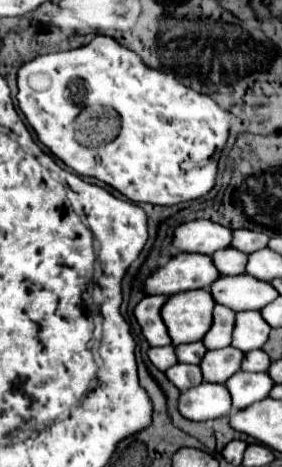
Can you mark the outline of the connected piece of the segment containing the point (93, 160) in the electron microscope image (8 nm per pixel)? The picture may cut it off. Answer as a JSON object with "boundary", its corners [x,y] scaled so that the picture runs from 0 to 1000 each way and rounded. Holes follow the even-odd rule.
{"boundary":[[[344,75],[316,96],[294,96],[294,101],[273,101],[273,105],[252,105],[252,109],[216,109],[216,113],[174,113],[174,118],[138,118],[138,122],[124,122],[117,131],[103,131],[103,135],[89,135],[74,148],[67,148],[67,156],[60,156],[60,182],[67,182],[67,199],[60,199],[60,216],[67,216],[67,233],[89,242],[89,251],[96,251],[96,259],[103,259],[103,268],[131,281],[131,293],[138,293],[138,302],[152,306],[152,310],[167,310],[209,340],[223,340],[230,345],[230,353],[238,358],[252,358],[252,362],[266,362],[280,375],[294,375],[294,379],[337,379],[337,383],[351,383],[351,388],[365,388],[365,392],[379,392],[379,396],[394,396],[401,405],[415,405],[422,413],[436,413],[450,426],[465,426],[465,430],[479,430],[479,435],[543,435],[543,439],[628,439],[628,435],[656,435],[656,430],[684,430],[684,426],[706,426],[706,422],[720,422],[720,418],[734,418],[755,400],[762,400],[762,388],[770,388],[770,353],[777,353],[777,340],[770,340],[770,332],[784,336],[784,323],[798,319],[798,310],[805,310],[805,298],[812,298],[812,272],[819,272],[819,263],[826,263],[826,246],[819,242],[805,242],[798,238],[798,229],[784,229],[784,225],[770,225],[770,216],[755,216],[741,203],[720,203],[720,199],[699,199],[699,195],[684,195],[684,191],[670,191],[670,186],[656,186],[656,182],[635,182],[635,173],[613,165],[613,156],[585,156],[585,152],[571,152],[571,148],[543,148],[543,143],[528,143],[528,139],[514,139],[514,131],[500,131],[500,122],[479,113],[479,109],[465,109],[465,105],[450,105],[450,101],[436,101],[436,96],[422,96],[422,88],[415,84],[401,84],[401,79],[379,79],[379,75]],[[401,246],[408,246],[408,255],[415,255],[415,293],[394,302],[394,306],[372,306],[372,310],[351,310],[351,315],[301,315],[301,310],[287,310],[287,306],[273,306],[273,302],[287,302],[287,293],[309,293],[316,298],[316,306],[344,306],[344,281],[365,281],[365,259],[372,263],[401,263]]]}

